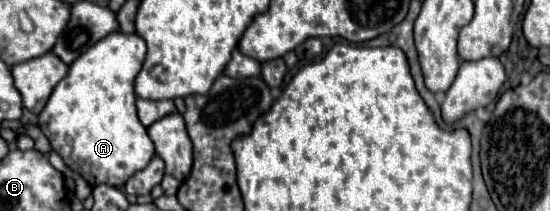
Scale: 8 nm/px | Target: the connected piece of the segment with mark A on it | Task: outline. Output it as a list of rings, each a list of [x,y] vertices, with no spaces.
[[[120,31],[110,33],[70,65],[68,75],[54,87],[46,107],[38,115],[38,125],[52,149],[92,187],[100,183],[112,187],[124,185],[154,155],[146,127],[136,115],[134,79],[144,57],[146,43],[142,37]]]

